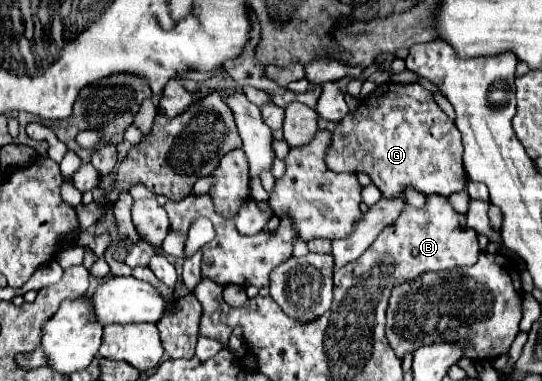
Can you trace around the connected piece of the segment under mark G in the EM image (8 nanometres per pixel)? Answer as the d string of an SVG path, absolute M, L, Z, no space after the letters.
M385 82L379 84L375 92L367 96L367 100L361 100L355 112L349 112L345 118L339 120L337 128L333 130L331 146L327 150L327 168L337 174L365 172L387 200L403 196L407 188L413 188L425 196L429 194L451 196L463 190L467 182L461 156L463 156L461 134L457 126L447 118L447 114L437 106L431 92L427 92L419 84Z

